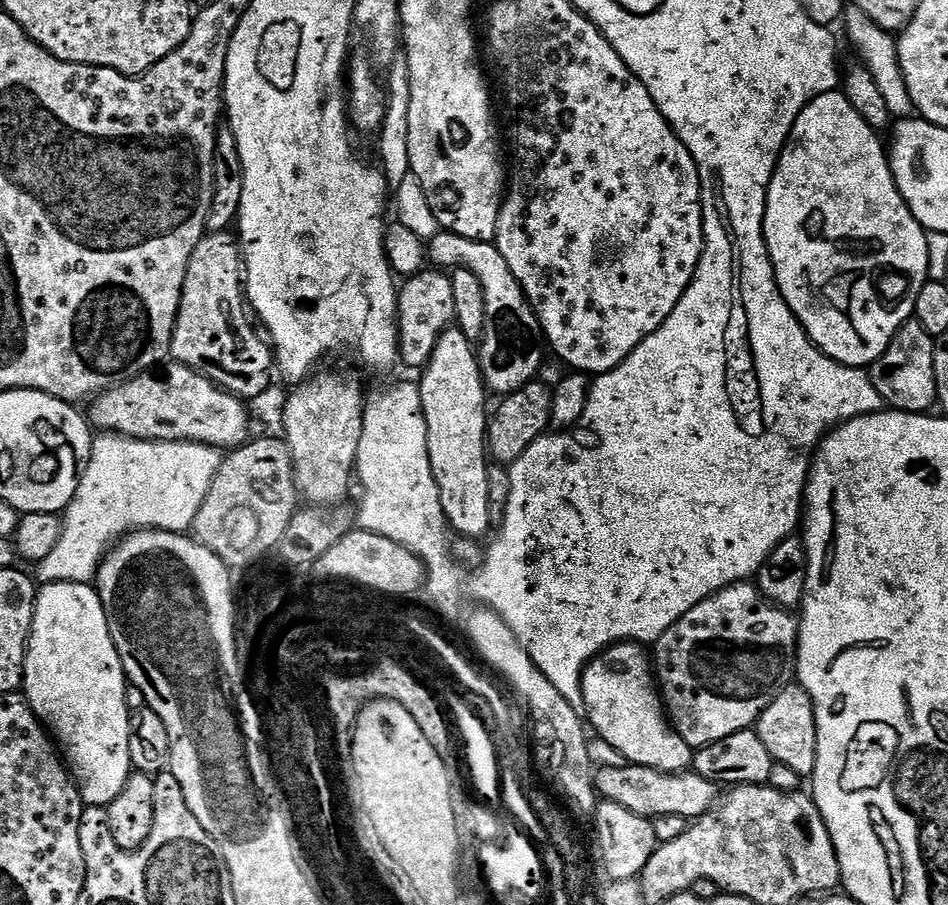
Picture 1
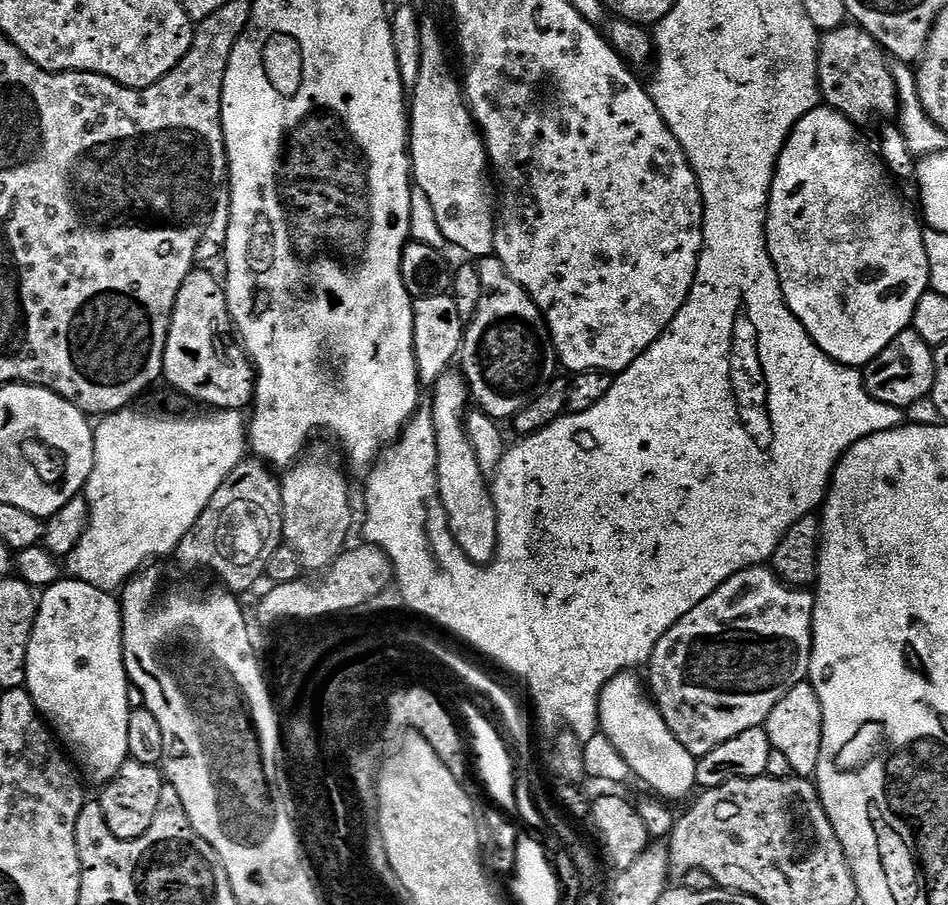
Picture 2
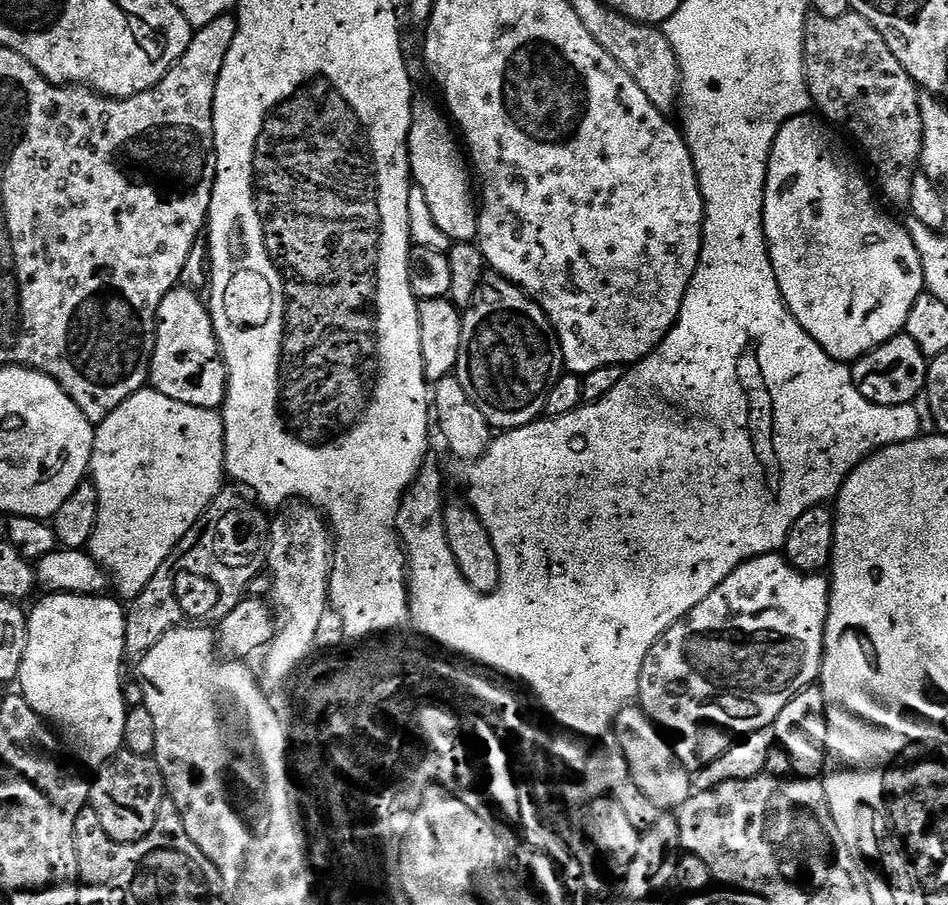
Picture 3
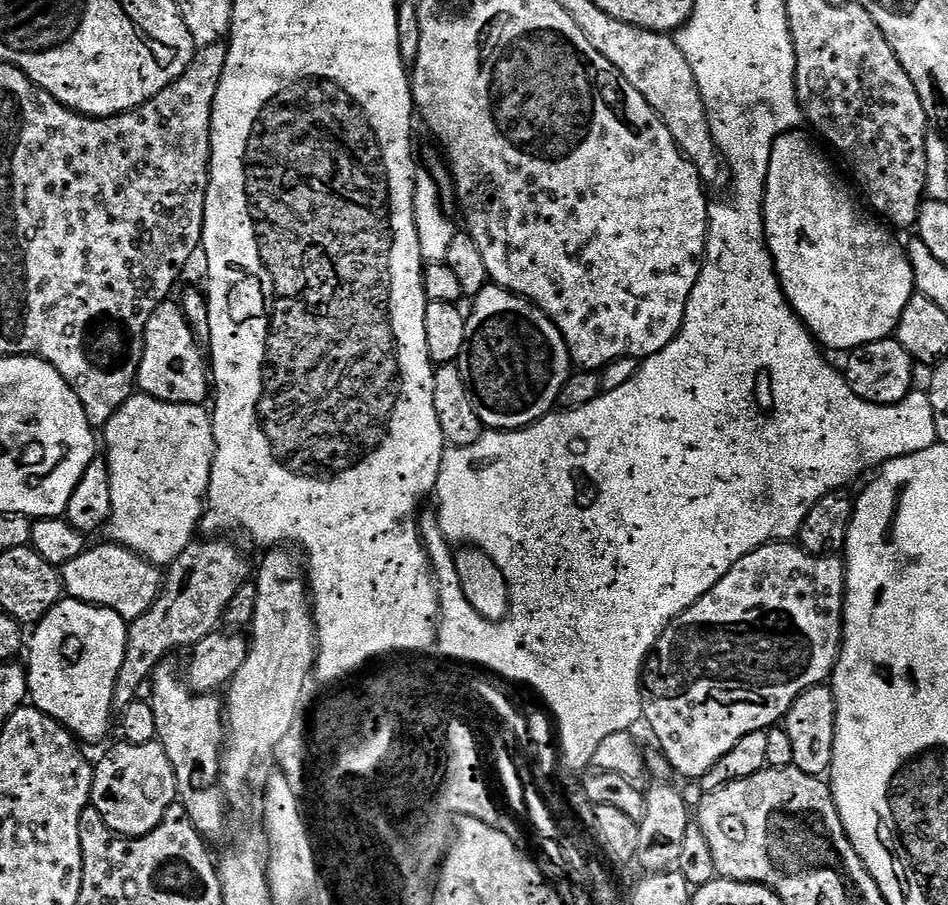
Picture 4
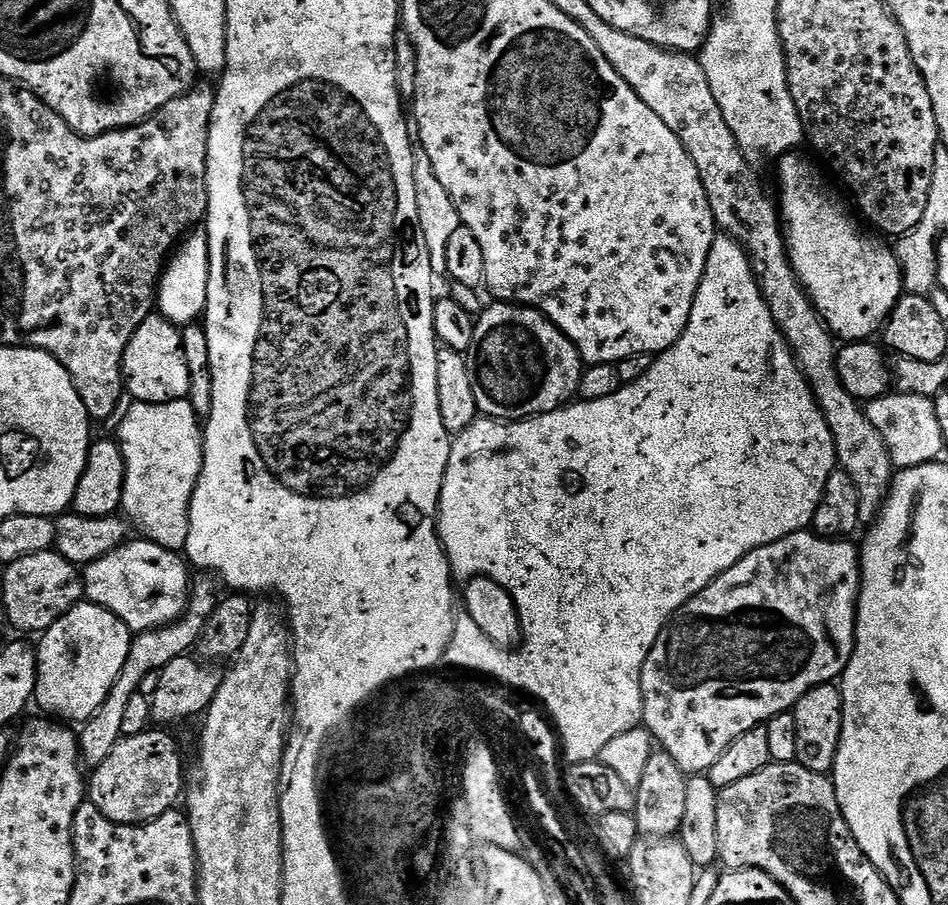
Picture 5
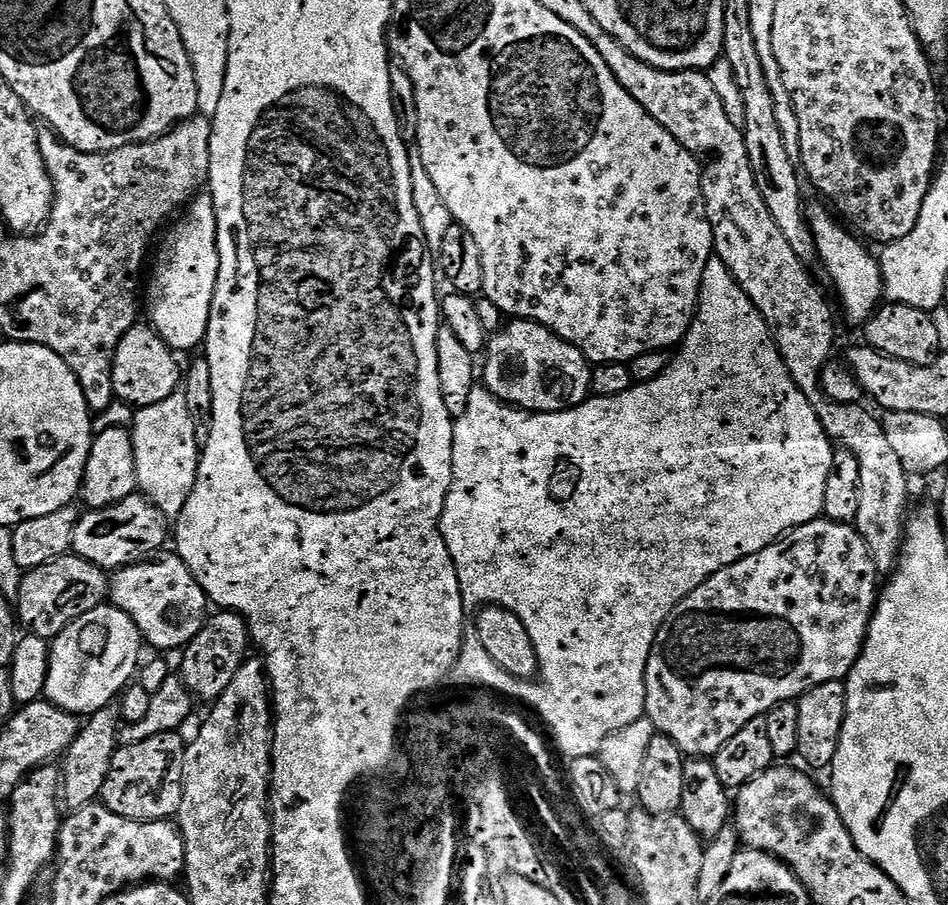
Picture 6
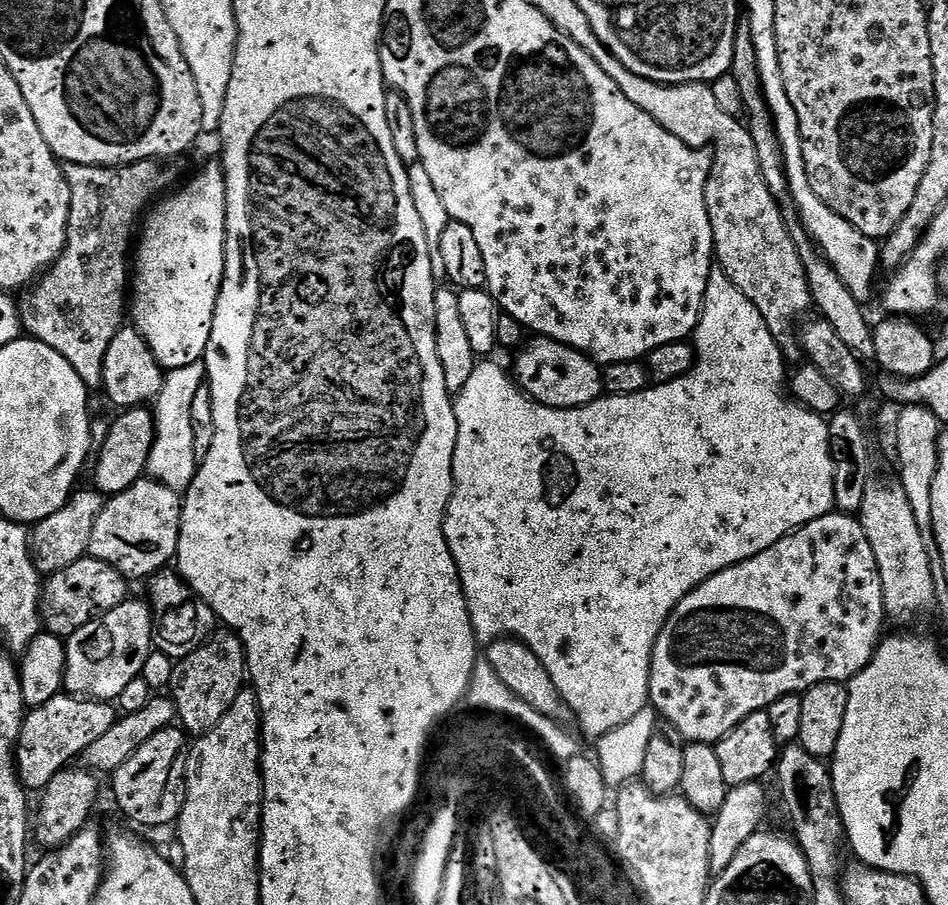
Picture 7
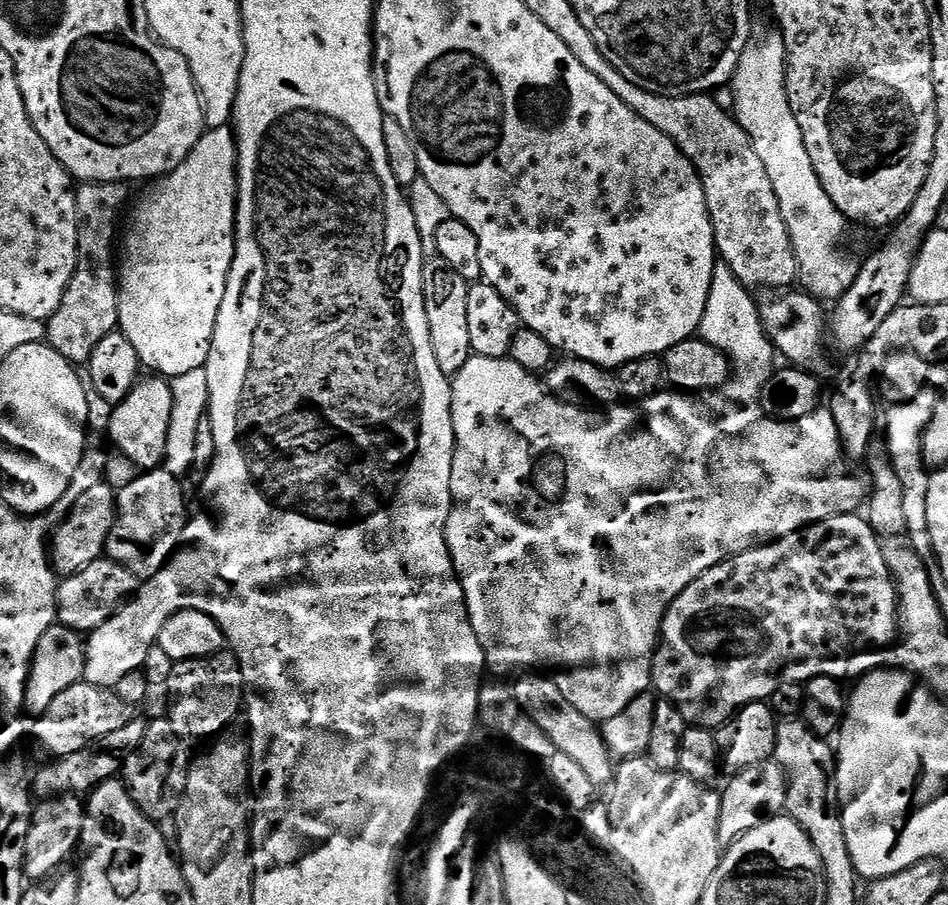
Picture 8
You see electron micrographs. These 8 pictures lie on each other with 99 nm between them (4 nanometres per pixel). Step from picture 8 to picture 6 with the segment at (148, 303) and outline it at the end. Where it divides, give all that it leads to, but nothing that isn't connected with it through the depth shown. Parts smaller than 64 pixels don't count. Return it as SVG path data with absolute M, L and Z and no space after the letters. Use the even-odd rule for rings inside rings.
M200 194L187 205L188 217L176 228L172 252L164 248L156 256L152 281L147 281L148 316L157 334L177 354L199 349L208 335L210 306L218 278L218 246L216 245L216 211L211 195Z

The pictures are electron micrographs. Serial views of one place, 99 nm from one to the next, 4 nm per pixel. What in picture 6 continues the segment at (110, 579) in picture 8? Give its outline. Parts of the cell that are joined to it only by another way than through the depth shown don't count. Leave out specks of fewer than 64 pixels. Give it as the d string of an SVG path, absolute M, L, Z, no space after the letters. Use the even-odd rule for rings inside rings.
M69 554L60 556L46 566L27 569L20 577L20 589L14 598L14 611L19 624L29 636L51 641L70 622L90 614L98 605L109 599L110 576L105 569L86 562L81 556Z

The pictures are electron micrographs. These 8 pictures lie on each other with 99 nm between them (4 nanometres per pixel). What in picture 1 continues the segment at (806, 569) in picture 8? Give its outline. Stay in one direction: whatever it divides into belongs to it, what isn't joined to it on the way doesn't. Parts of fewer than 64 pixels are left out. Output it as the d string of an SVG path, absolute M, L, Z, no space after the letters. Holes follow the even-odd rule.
M752 582L731 584L730 587L723 588L722 591L716 592L710 598L703 600L698 606L694 606L694 610L690 610L682 618L678 618L678 622L674 622L674 626L670 626L670 630L662 633L654 645L654 651L656 651L656 656L654 652L654 675L658 681L666 715L676 733L695 750L704 748L707 744L718 742L722 738L730 738L730 734L749 731L755 725L760 712L766 710L766 706L770 706L772 699L781 690L793 683L796 675L796 643L799 633L799 619L789 609L780 608L778 605L770 603Z

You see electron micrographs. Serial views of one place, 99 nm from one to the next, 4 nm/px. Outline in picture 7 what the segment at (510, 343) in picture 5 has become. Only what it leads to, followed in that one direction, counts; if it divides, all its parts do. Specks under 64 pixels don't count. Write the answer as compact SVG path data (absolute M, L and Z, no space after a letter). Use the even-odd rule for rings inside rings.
M533 335L531 339L515 353L514 371L516 383L531 400L551 408L581 408L605 395L604 374L596 361L548 336Z

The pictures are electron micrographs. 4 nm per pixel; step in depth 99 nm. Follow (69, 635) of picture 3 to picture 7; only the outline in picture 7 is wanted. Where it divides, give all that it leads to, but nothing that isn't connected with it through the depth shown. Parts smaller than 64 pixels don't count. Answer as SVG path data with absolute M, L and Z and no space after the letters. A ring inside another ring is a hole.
M129 598L122 601L114 610L67 637L65 693L89 700L116 702L126 685L143 673L146 658L154 648L154 625L151 607L140 600Z

